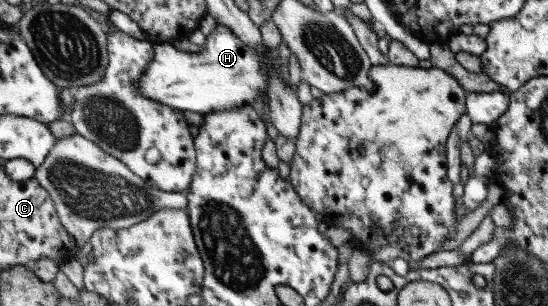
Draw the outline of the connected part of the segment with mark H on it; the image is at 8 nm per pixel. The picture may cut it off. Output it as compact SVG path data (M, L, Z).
M216 24L205 38L204 50L198 54L177 50L171 43L154 43L152 61L148 63L144 75L140 75L138 79L138 92L146 100L162 104L166 108L197 114L221 112L231 107L240 107L240 105L252 107L254 100L261 99L262 94L266 95L266 76L270 71L276 71L278 76L280 74L276 50L272 52L269 47L263 45L263 51L258 53L255 49L246 47L225 25L220 24Z

